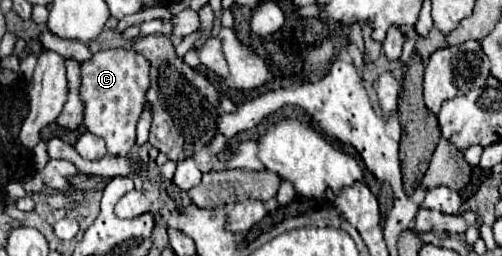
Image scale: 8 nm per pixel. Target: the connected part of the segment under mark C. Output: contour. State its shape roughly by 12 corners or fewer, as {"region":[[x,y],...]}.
{"region":[[122,46],[82,62],[84,126],[126,156],[150,62]]}

